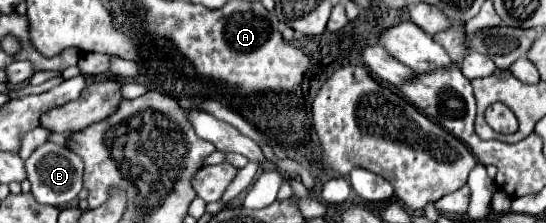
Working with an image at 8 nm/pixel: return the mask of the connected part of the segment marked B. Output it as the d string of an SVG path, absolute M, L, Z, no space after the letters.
M45 141L29 155L29 159L25 161L25 171L27 171L27 179L31 183L31 193L33 193L35 201L41 205L65 207L65 205L73 203L77 199L79 191L83 189L83 159L77 153L57 145L53 141Z

